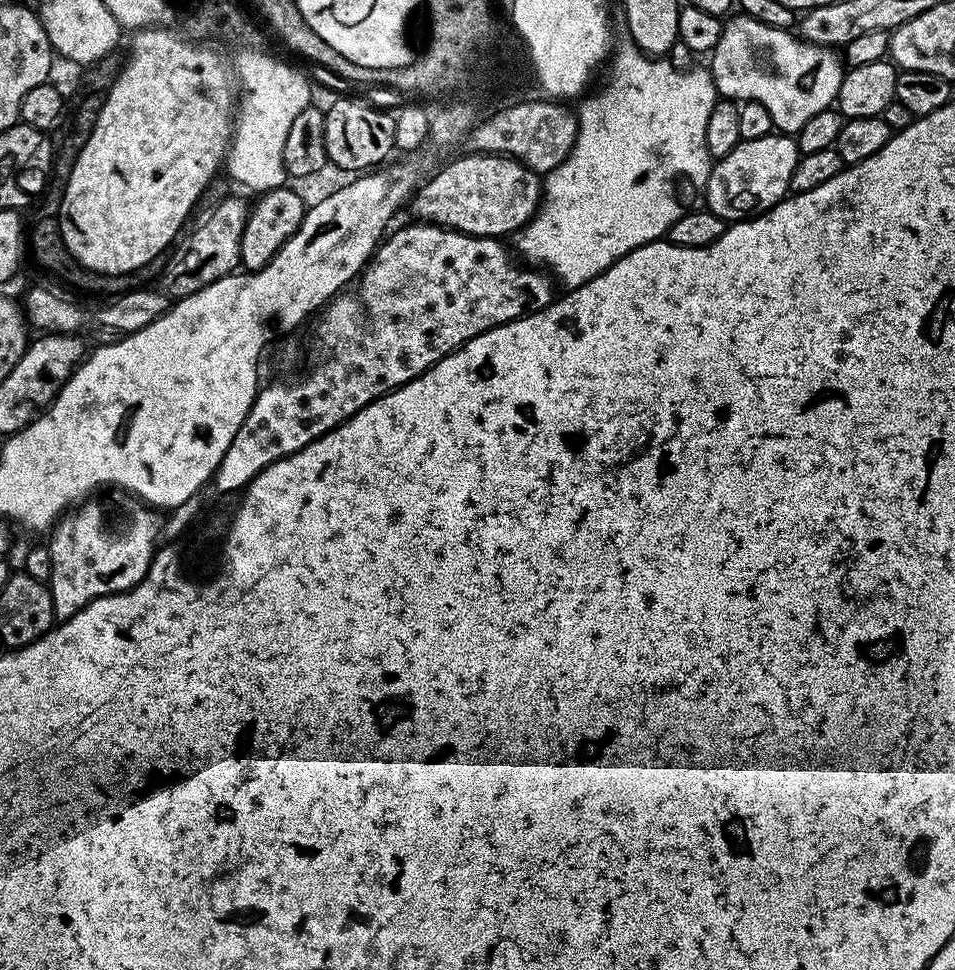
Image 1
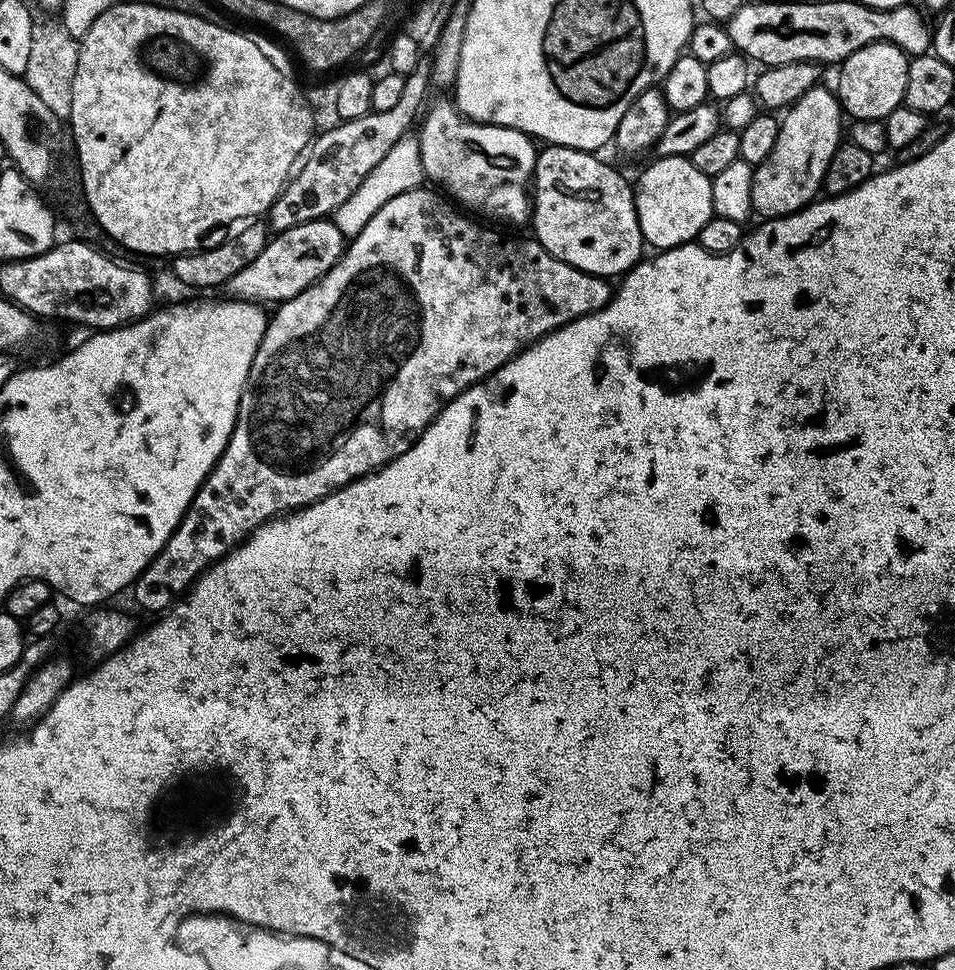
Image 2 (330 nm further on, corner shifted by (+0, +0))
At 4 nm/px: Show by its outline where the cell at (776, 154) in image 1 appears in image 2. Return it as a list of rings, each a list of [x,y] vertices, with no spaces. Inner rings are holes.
[[[824,86],[810,89],[783,113],[774,150],[770,150],[766,162],[755,165],[752,174],[752,207],[761,212],[761,217],[788,216],[817,199],[826,166],[830,166],[830,158],[842,142],[840,116],[842,109],[835,91],[827,92]]]

